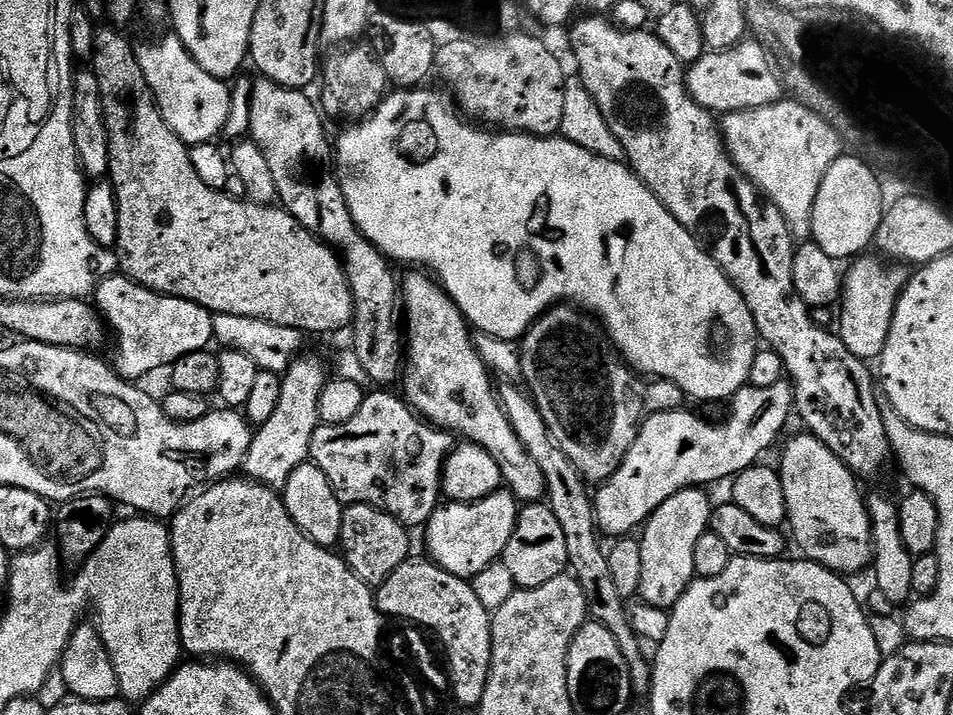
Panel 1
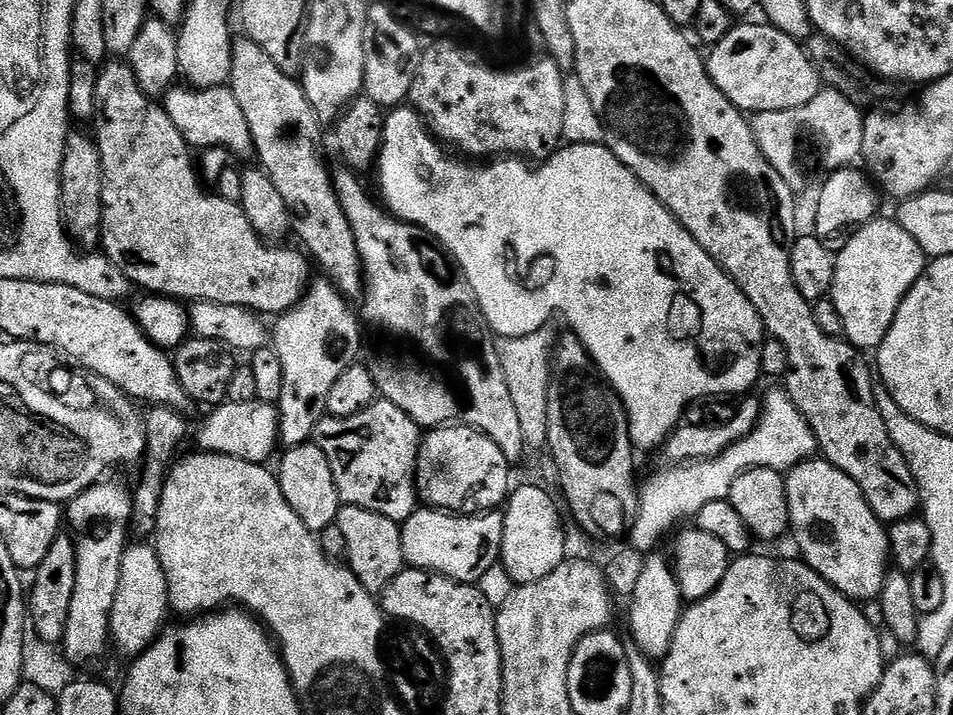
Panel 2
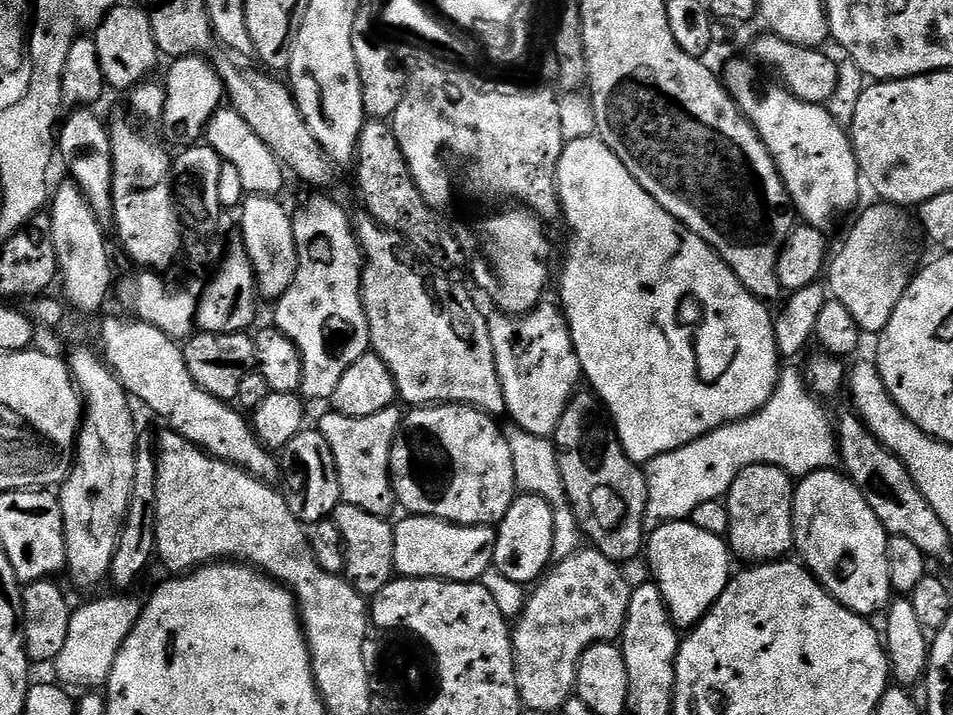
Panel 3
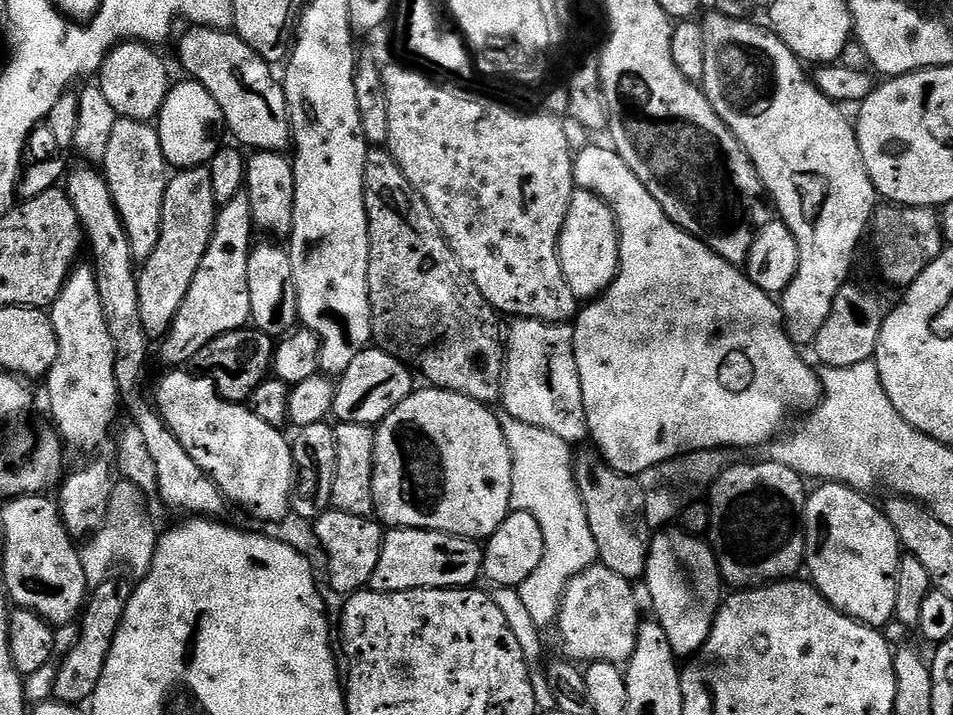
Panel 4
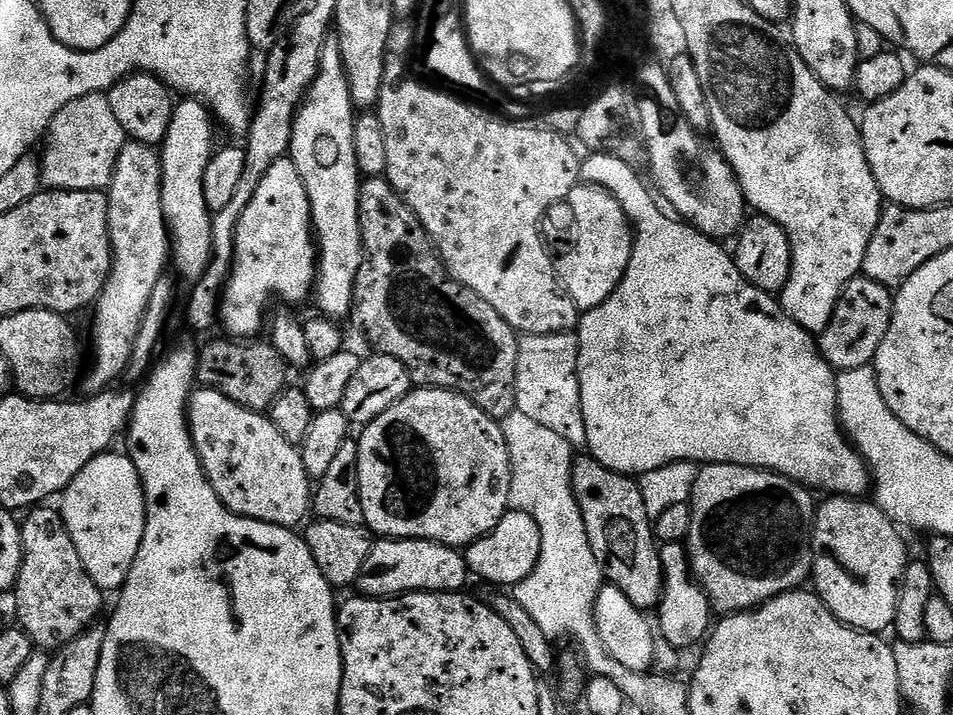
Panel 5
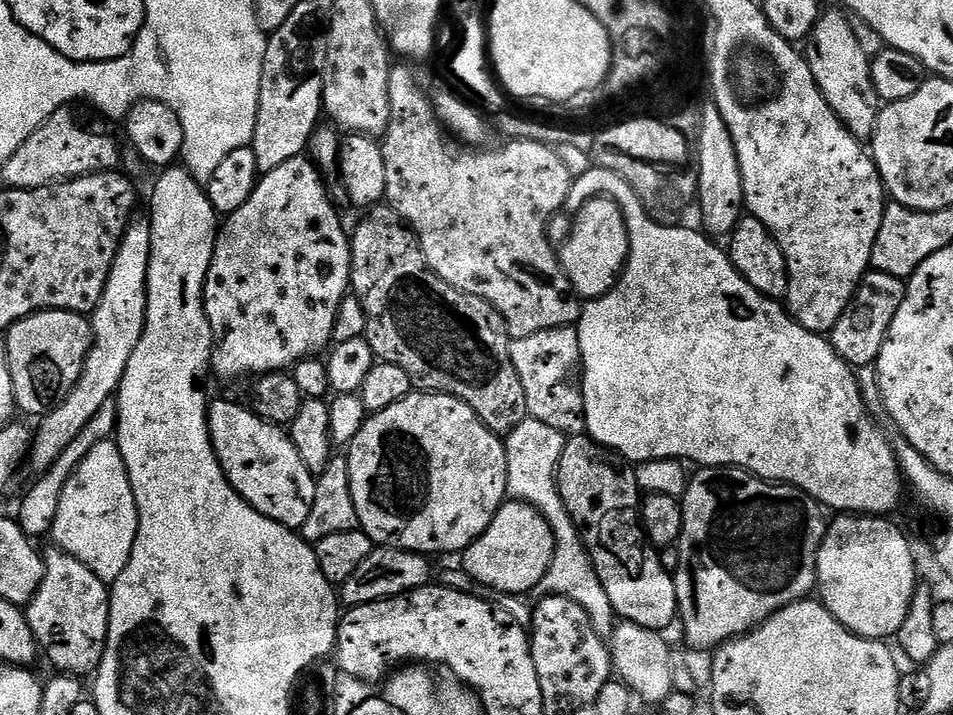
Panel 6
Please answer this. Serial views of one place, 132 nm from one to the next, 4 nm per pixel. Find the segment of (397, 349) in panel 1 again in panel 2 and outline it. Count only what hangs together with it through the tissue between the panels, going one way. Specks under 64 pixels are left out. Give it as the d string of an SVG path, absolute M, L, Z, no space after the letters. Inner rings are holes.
M236 38L232 42L227 87L238 98L242 114L246 114L255 159L260 159L259 167L274 182L278 194L282 194L286 210L292 216L292 232L304 243L303 251L315 263L316 260L320 263L325 272L321 273L345 300L359 301L364 292L364 263L354 242L354 232L336 197L333 173L330 168L328 172L324 161L325 129L314 114L314 106L310 106L310 98L306 98L303 83L297 77L287 76L258 42Z

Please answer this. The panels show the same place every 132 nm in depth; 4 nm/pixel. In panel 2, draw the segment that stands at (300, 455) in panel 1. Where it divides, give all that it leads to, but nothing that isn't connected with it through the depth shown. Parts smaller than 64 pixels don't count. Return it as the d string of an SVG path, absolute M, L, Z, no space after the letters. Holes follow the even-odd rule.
M327 279L313 283L305 291L304 296L289 312L283 313L275 321L270 332L270 340L274 345L278 358L282 358L282 394L278 401L280 409L280 438L279 443L285 449L294 446L302 446L312 440L312 431L318 426L318 422L328 411L328 395L334 382L349 368L357 363L360 352L360 328L361 321L351 312L349 301L340 295L335 286Z

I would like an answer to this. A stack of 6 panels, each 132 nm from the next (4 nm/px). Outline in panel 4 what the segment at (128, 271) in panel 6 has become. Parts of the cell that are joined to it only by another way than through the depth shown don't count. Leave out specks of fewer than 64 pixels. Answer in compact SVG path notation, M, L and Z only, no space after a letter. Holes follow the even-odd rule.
M117 119L106 143L102 166L102 175L129 238L132 259L143 262L158 245L163 195L170 179L170 165L162 154L159 131L142 120Z

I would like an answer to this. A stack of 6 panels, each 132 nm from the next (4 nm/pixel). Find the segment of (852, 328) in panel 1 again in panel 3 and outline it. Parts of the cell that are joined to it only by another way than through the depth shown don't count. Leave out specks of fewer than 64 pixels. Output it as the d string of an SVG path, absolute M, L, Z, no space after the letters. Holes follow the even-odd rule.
M876 202L857 218L844 245L834 252L827 265L827 291L831 299L842 302L842 306L850 310L850 318L854 318L861 333L883 332L908 288L913 271L912 260L908 257L912 252L912 224L904 212L907 211L899 204Z

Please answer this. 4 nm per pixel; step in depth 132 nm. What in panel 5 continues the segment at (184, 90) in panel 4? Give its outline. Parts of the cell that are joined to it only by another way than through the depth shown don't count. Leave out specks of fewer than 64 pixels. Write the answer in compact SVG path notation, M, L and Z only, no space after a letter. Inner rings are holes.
M184 98L173 107L170 130L159 149L162 170L162 210L168 224L170 260L176 272L184 280L195 282L203 278L212 260L212 213L206 206L206 194L202 194L202 178L214 151L212 124L214 117L207 104Z

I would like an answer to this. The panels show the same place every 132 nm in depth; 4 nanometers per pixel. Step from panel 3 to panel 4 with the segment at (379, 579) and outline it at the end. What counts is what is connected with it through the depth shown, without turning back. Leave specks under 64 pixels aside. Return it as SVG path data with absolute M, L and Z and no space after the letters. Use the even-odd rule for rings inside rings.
M335 510L323 512L314 521L314 528L316 540L328 559L329 586L340 595L340 598L347 598L367 589L374 566L378 564L378 554L382 554L385 529L375 519Z

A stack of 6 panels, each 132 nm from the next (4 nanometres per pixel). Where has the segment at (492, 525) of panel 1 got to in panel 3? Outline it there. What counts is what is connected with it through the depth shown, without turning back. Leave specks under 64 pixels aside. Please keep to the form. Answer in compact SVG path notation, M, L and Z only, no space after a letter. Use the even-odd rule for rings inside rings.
M429 516L403 517L395 521L394 566L395 575L409 580L451 580L454 584L479 581L493 567L496 549L496 528L450 524Z

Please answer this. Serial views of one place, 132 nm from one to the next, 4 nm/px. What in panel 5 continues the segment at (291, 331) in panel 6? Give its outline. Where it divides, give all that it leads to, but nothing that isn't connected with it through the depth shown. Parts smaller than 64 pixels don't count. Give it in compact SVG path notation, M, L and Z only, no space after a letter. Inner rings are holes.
M290 158L274 162L270 170L258 182L258 190L254 190L254 198L250 198L250 206L242 214L236 227L236 241L232 251L230 275L224 282L218 320L229 337L256 338L261 335L260 327L265 327L264 311L268 308L268 299L277 296L288 304L300 304L311 297L316 283L316 246L312 230L312 211L310 198L306 194L306 186L302 182L302 174L298 174L298 166Z

